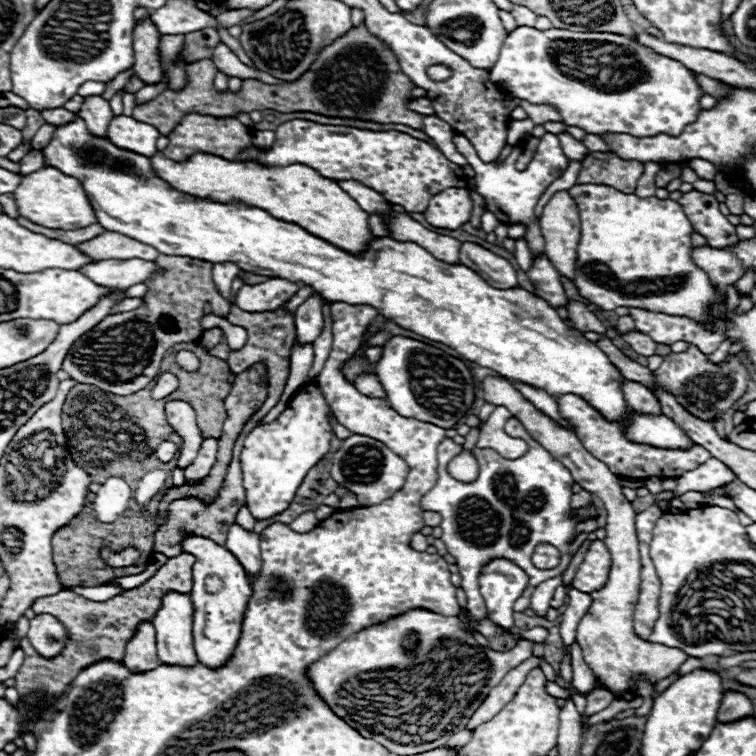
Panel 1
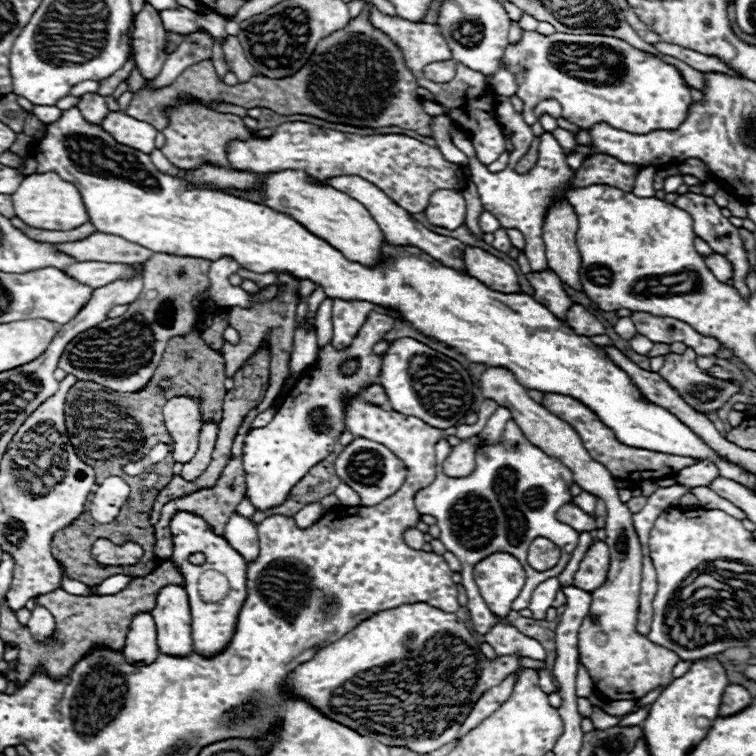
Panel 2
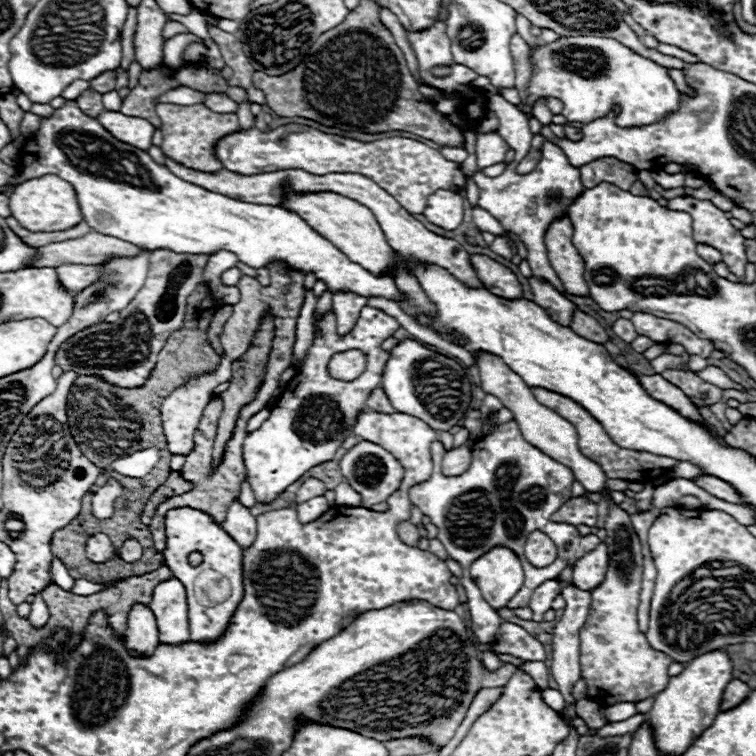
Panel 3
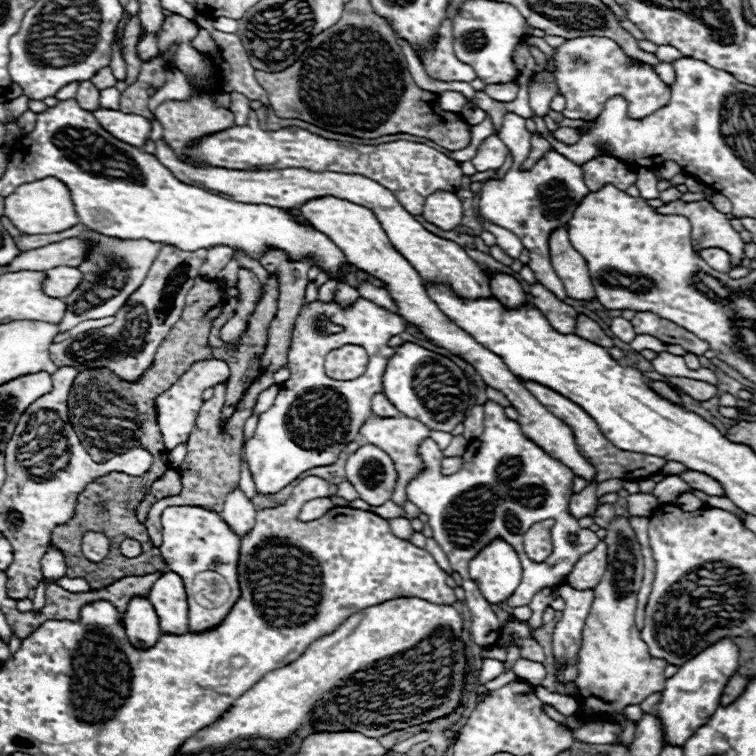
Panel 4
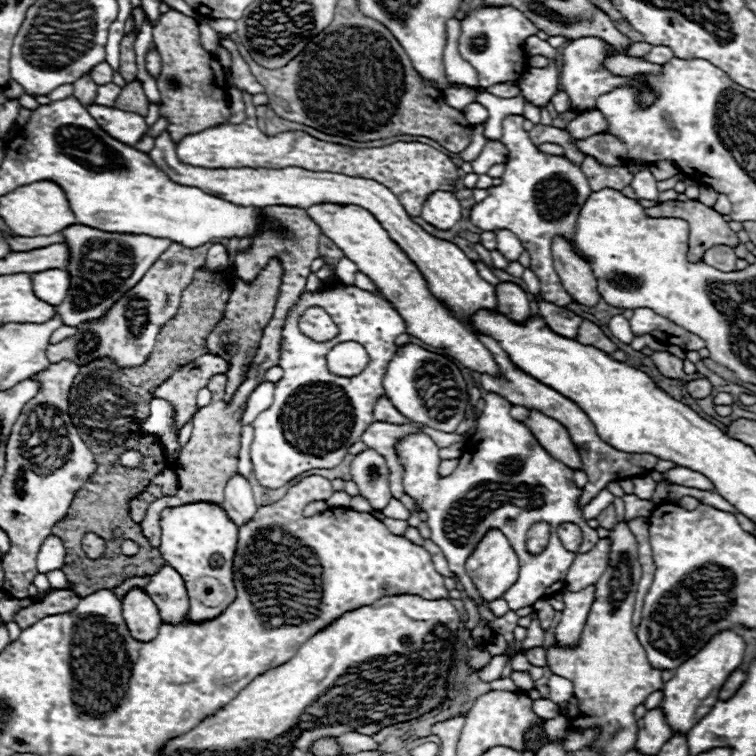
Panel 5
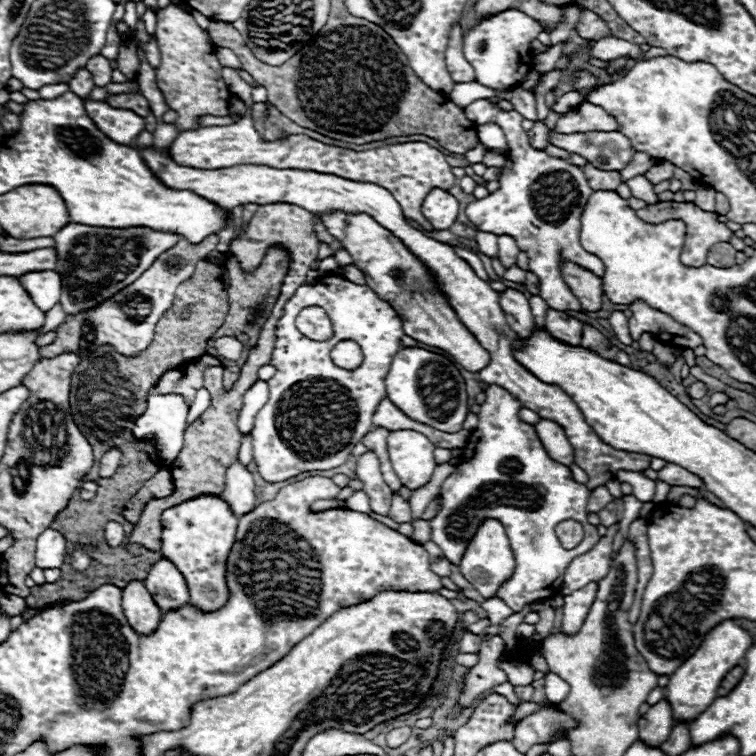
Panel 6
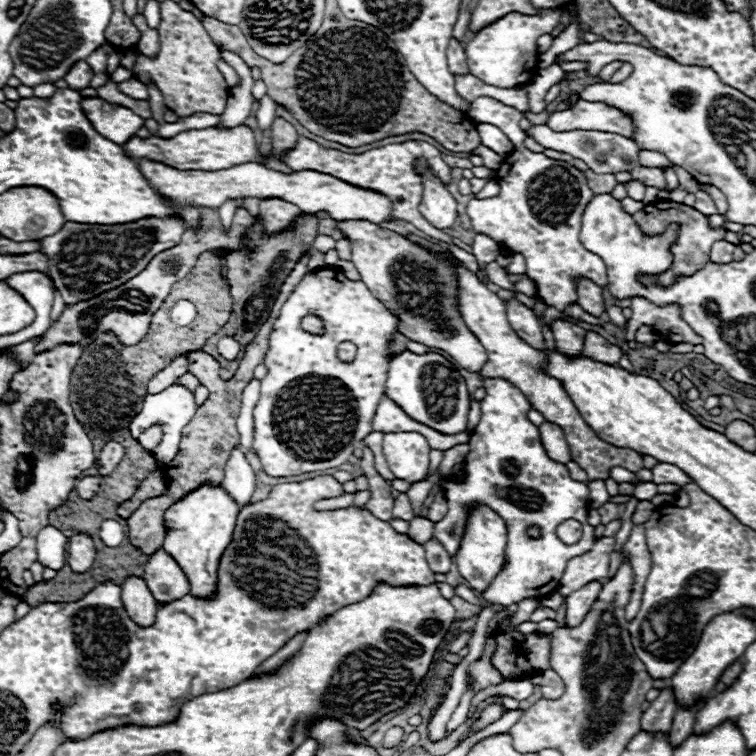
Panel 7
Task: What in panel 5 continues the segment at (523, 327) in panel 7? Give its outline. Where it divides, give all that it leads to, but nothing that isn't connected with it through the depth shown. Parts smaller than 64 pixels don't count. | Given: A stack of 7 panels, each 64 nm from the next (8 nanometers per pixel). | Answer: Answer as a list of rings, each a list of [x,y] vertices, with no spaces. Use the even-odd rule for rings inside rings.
[[[500,282],[496,286],[498,308],[504,314],[510,314],[514,320],[524,320],[530,314],[530,300],[528,294],[514,282]]]

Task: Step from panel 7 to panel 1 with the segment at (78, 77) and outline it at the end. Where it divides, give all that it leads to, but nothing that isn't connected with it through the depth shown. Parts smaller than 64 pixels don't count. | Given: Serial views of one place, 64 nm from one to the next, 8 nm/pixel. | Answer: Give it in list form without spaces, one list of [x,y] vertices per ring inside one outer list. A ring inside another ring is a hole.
[[[102,96],[86,98],[78,114],[86,122],[90,134],[100,136],[100,138],[108,138],[108,124],[110,124],[110,120],[114,116],[108,100],[104,100]]]

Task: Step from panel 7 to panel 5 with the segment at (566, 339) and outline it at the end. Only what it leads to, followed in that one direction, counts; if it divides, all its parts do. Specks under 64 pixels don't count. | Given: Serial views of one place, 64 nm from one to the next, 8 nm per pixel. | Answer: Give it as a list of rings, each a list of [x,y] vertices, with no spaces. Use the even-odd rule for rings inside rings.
[[[536,294],[534,300],[540,304],[540,316],[544,318],[544,322],[550,326],[552,332],[560,334],[560,336],[568,336],[568,338],[576,338],[578,334],[578,326],[582,322],[580,316],[576,316],[572,310],[568,308],[560,308],[554,306],[552,302],[544,300],[542,294]],[[554,310],[566,310],[566,312],[554,312]]]

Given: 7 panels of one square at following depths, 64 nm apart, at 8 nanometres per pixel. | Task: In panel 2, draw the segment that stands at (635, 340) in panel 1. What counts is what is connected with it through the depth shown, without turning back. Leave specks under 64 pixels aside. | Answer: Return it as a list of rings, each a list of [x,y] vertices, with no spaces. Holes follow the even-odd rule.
[[[636,334],[636,338],[632,338],[632,340],[628,340],[630,342],[630,347],[634,352],[638,352],[638,354],[648,354],[650,350],[652,350],[652,346],[654,346],[654,342],[652,340],[648,340],[646,336],[642,336],[642,334]]]

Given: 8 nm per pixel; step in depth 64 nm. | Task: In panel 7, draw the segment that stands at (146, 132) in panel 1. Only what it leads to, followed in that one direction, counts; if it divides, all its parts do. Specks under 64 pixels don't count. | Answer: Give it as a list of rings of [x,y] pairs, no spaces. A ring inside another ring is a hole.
[[[84,98],[82,106],[92,126],[96,126],[104,138],[112,138],[112,142],[126,144],[128,138],[132,138],[144,126],[144,118],[128,108],[108,104],[102,98]]]

